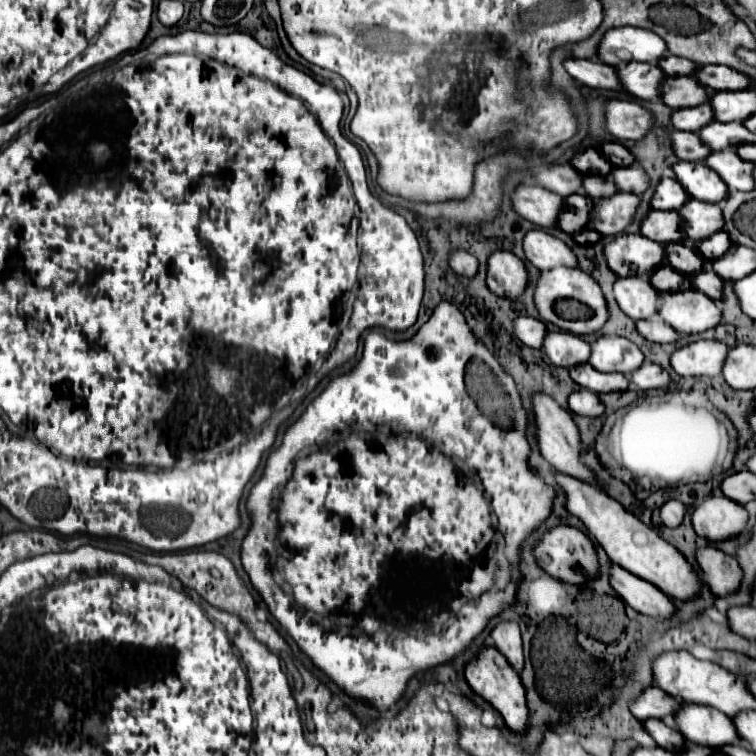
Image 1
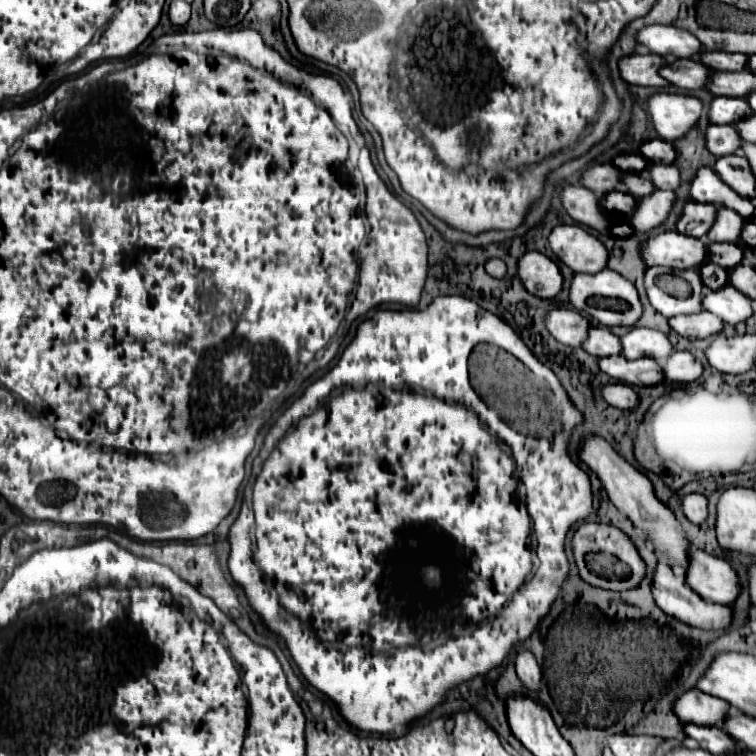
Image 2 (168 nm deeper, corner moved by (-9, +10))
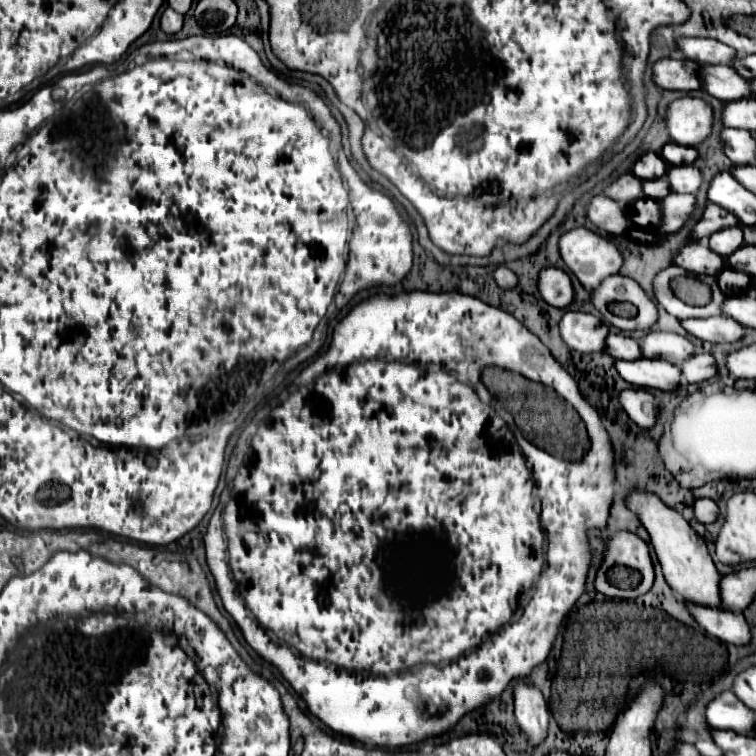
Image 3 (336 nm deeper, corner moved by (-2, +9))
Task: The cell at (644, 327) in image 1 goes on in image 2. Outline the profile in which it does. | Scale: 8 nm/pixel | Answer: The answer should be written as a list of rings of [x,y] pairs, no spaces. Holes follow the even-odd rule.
[[[700,310],[696,314],[680,314],[680,316],[672,316],[668,320],[670,328],[676,330],[680,336],[684,338],[690,338],[690,340],[696,340],[696,338],[708,338],[712,334],[718,334],[722,328],[724,328],[724,322],[706,312],[706,310]]]

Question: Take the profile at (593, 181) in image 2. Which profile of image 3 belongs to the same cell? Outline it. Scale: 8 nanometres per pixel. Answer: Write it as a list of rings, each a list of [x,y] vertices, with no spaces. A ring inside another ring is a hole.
[[[633,173],[623,175],[605,189],[605,195],[611,197],[613,201],[621,203],[623,207],[627,207],[627,205],[631,205],[631,201],[637,201],[639,197],[645,197],[643,181],[639,177],[635,177]]]

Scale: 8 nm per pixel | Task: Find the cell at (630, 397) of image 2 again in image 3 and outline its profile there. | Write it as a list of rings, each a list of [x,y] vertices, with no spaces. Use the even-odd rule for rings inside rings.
[[[625,389],[619,395],[619,401],[631,421],[635,421],[641,429],[651,429],[659,415],[659,401],[645,389]]]

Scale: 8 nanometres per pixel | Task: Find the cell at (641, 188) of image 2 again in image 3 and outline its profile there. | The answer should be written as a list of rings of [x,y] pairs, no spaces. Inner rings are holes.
[[[653,179],[653,181],[643,181],[643,191],[647,197],[651,199],[657,199],[657,201],[663,201],[663,197],[671,195],[671,189],[667,185],[667,181],[661,179]]]

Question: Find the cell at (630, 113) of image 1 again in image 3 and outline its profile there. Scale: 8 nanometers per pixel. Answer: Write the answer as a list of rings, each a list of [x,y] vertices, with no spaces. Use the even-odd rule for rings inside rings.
[[[697,97],[677,99],[667,109],[667,129],[675,143],[699,145],[713,131],[713,109]]]

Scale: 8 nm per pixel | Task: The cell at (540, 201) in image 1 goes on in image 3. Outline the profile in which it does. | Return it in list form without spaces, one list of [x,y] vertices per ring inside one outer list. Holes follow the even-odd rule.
[[[599,195],[591,201],[587,215],[599,229],[611,235],[623,235],[631,227],[631,221],[627,221],[625,209],[617,201],[611,201],[605,195]]]

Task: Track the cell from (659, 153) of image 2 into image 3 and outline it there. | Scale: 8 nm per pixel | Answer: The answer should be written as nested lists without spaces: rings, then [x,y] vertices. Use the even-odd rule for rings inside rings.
[[[667,143],[663,147],[661,155],[669,165],[691,165],[699,157],[699,151],[697,151],[697,147],[685,147],[685,145],[677,145],[677,143]]]

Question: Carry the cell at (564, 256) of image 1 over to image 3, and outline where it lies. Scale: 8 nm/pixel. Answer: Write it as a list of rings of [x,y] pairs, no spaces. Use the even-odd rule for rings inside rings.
[[[583,227],[567,231],[559,241],[559,249],[567,267],[589,291],[623,267],[621,251],[609,239]]]

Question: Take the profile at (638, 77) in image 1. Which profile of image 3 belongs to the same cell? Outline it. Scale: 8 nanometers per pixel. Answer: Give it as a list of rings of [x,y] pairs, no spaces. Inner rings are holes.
[[[703,65],[701,79],[705,91],[725,103],[751,99],[751,93],[747,93],[747,89],[751,89],[751,81],[739,77],[739,73],[727,65]]]

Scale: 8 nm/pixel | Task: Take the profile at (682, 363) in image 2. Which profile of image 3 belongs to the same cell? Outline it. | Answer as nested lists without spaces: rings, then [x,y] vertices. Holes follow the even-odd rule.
[[[709,349],[699,351],[697,355],[693,355],[691,359],[687,359],[681,365],[683,371],[683,379],[689,383],[703,383],[707,379],[713,379],[717,375],[717,361],[711,355]]]

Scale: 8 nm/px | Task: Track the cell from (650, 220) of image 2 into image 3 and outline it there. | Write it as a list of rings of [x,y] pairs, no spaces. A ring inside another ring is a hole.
[[[669,195],[661,201],[663,211],[663,223],[659,227],[659,233],[677,233],[693,215],[695,211],[695,195]]]

